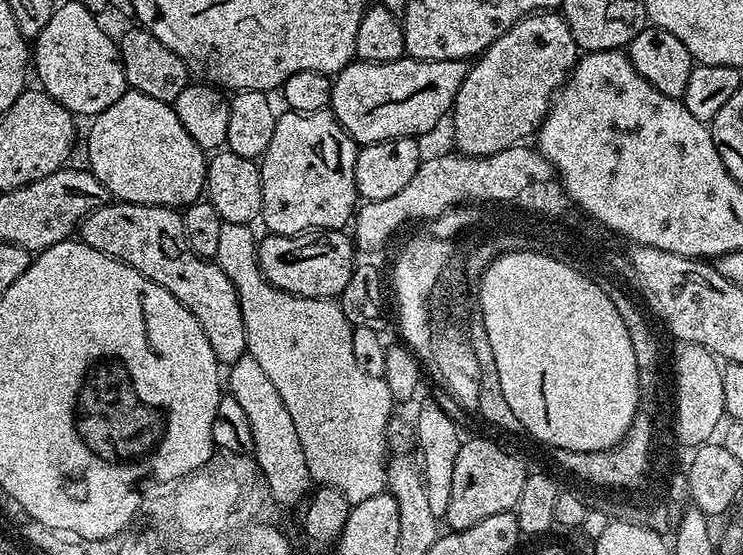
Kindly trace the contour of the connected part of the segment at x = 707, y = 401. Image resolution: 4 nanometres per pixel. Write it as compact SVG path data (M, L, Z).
M684 344L676 356L676 405L682 427L676 432L681 445L699 446L711 441L720 424L720 416L725 415L722 394L722 364L711 352L697 344Z

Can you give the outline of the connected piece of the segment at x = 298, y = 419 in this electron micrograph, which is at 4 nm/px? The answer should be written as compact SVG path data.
M222 223L218 237L218 250L214 260L220 269L234 282L238 302L242 306L242 322L248 335L247 355L262 366L262 371L274 382L274 390L286 402L298 442L302 442L302 454L306 454L306 466L317 485L338 490L348 499L349 505L366 502L374 494L385 491L388 482L388 419L392 416L394 401L387 382L368 376L354 358L352 330L344 311L335 299L315 300L295 296L275 288L262 274L256 257L258 236L246 224Z

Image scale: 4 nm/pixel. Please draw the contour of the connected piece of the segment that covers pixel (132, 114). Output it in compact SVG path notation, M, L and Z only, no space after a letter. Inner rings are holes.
M126 90L122 94L122 98L118 98L118 102L114 102L114 106L99 112L91 121L91 124L92 129L88 132L88 164L86 163L86 168L87 171L94 174L94 178L98 178L98 182L102 182L102 186L108 191L109 197L115 198L121 204L166 206L180 210L189 204L195 204L205 195L208 183L208 160L206 159L205 149L200 148L198 142L194 142L194 138L190 138L190 134L186 134L186 126L182 126L175 107L169 101L150 98L150 94Z

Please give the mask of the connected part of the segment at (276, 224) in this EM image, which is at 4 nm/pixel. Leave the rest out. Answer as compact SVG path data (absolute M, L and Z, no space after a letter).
M284 110L277 115L274 138L266 146L259 161L262 178L262 224L277 236L299 236L309 230L340 230L353 219L358 208L354 166L358 145L350 138L331 111L293 112Z

